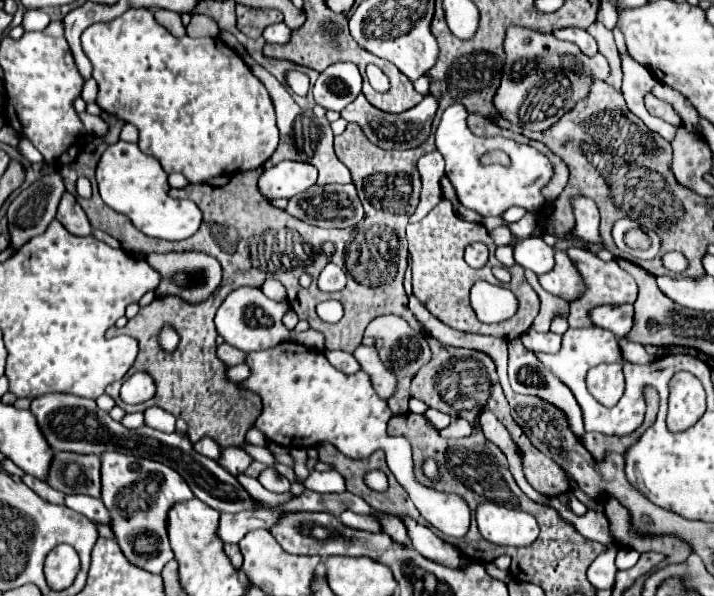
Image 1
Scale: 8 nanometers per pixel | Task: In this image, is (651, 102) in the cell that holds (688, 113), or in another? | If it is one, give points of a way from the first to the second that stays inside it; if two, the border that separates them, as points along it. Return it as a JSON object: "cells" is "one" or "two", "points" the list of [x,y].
{"cells":"two","points":[[650,93],[671,104],[672,109],[679,113],[679,116],[682,118],[682,125]]}

